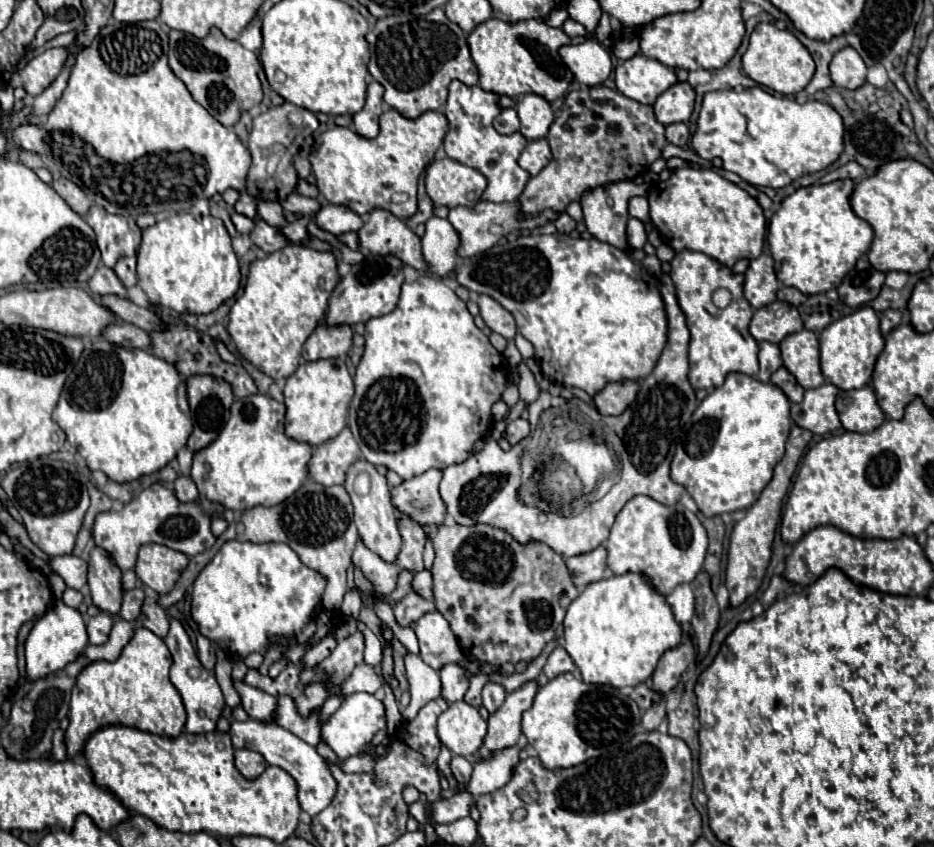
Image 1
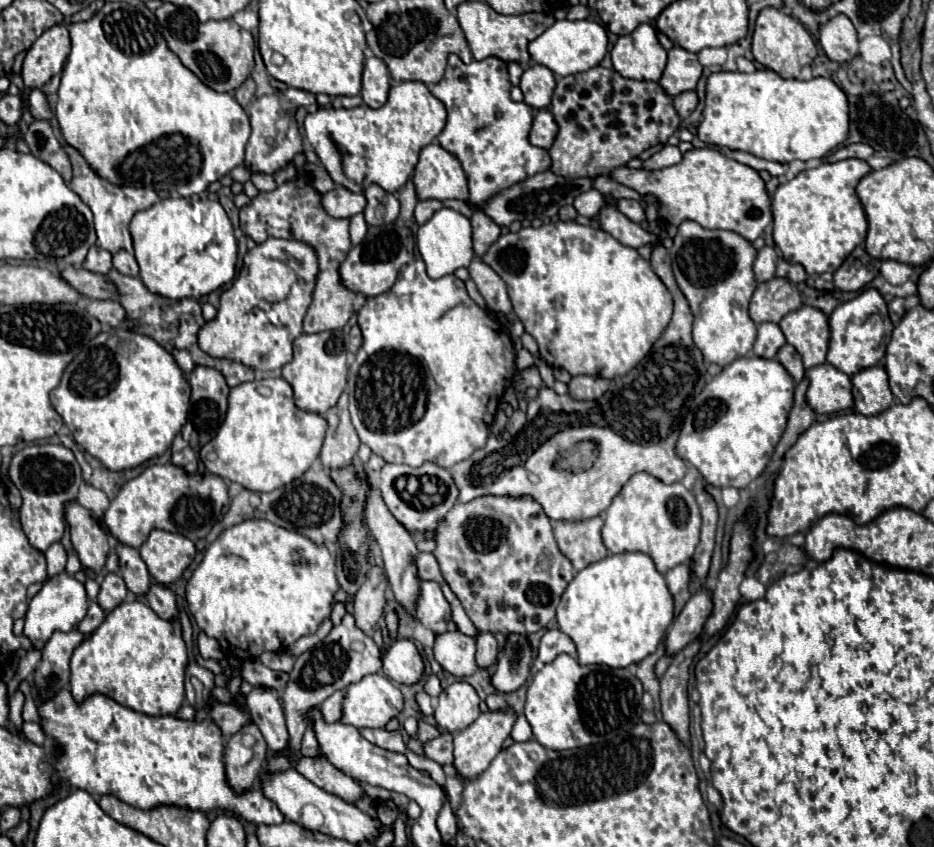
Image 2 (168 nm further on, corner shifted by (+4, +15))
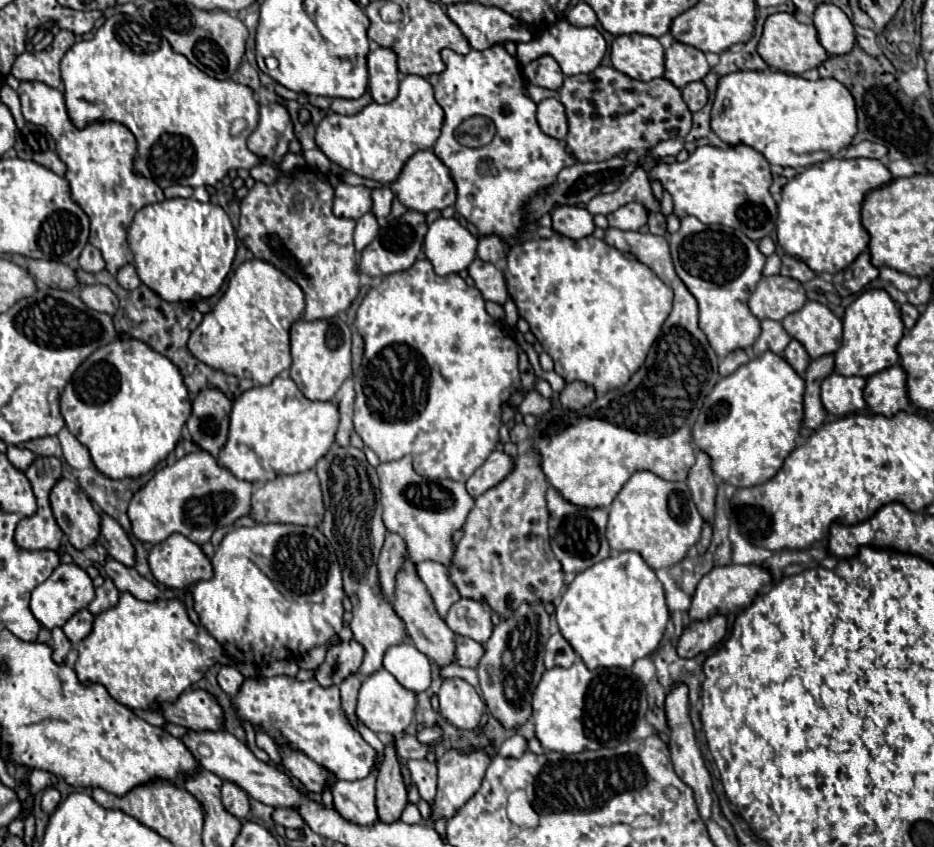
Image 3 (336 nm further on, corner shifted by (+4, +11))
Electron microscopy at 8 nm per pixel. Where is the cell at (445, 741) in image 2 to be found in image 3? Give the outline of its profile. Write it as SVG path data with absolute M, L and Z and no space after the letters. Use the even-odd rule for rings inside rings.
M402 734L398 738L394 738L394 748L396 748L396 754L398 758L402 760L410 760L410 758L424 758L426 752L430 750L428 746L420 744L414 736L410 734Z

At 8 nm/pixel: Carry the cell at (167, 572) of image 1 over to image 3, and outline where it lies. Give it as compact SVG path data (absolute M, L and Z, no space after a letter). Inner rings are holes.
M172 534L164 542L154 544L148 556L148 564L152 568L154 578L168 588L188 588L200 580L210 580L212 578L212 564L210 558L202 552L198 544L188 540L182 534Z

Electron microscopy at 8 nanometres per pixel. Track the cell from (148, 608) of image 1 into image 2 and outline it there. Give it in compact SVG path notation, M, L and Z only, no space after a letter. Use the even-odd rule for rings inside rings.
M120 544L118 558L120 558L120 572L122 572L122 578L128 586L128 590L134 592L138 598L144 598L150 588L150 574L146 570L146 564L140 558L138 550Z

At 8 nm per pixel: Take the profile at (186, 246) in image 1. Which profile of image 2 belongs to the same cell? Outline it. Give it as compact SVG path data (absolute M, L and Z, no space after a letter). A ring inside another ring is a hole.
M164 198L148 210L136 212L130 222L130 234L134 240L134 252L140 266L140 278L150 292L180 298L200 298L216 288L228 284L236 275L236 238L230 218L216 200L208 200L208 208L202 202L190 202L186 198Z

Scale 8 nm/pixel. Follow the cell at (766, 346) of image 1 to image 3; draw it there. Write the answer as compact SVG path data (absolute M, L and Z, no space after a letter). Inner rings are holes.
M762 320L762 332L758 336L758 340L752 346L752 352L756 356L762 356L764 352L774 352L774 354L782 354L784 348L790 344L790 334L784 330L784 326L780 322L774 320Z

